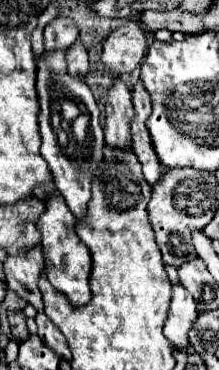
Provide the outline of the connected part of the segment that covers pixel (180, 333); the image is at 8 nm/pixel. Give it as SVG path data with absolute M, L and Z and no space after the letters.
M174 285L172 305L168 311L168 321L164 325L164 335L170 341L172 349L186 351L190 347L188 331L192 329L194 319L198 319L196 301L182 285Z

